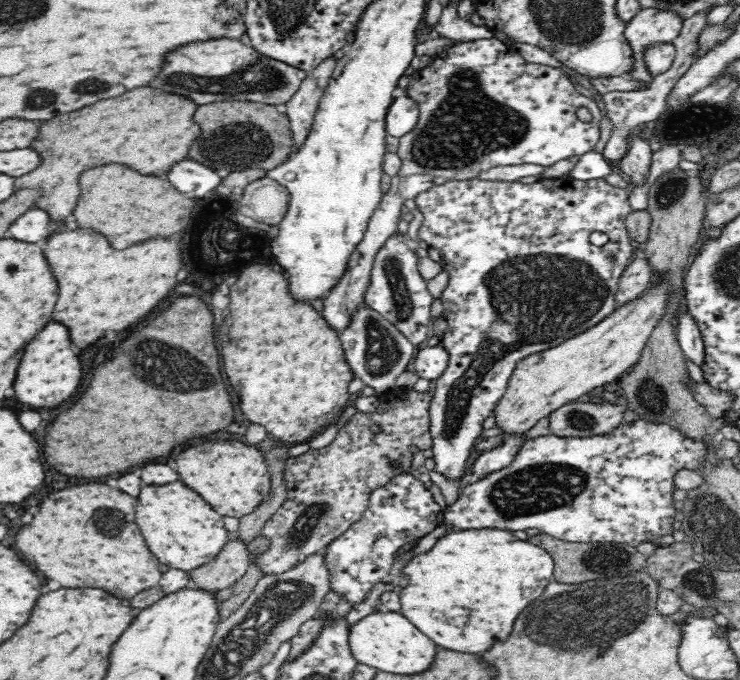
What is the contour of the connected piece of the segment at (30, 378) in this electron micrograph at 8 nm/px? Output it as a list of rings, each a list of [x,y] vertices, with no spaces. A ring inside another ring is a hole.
[[[52,320],[36,338],[26,346],[24,358],[20,360],[18,376],[14,382],[16,398],[22,404],[28,404],[32,408],[46,408],[56,406],[68,398],[72,398],[78,392],[82,378],[82,366],[76,354],[72,354],[72,342],[68,328],[56,320]]]

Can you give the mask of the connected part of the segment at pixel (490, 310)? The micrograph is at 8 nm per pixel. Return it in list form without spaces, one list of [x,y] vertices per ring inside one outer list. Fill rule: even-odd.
[[[570,174],[555,179],[540,178],[531,184],[523,184],[518,181],[484,180],[478,176],[470,181],[456,180],[440,183],[438,186],[425,190],[413,198],[415,208],[423,216],[418,237],[426,242],[429,247],[441,251],[442,262],[440,264],[449,276],[448,284],[440,298],[444,307],[442,316],[448,322],[448,328],[443,337],[440,338],[440,343],[449,352],[449,364],[446,371],[432,383],[433,397],[429,408],[431,438],[433,439],[430,455],[435,462],[435,471],[442,474],[446,479],[459,483],[469,473],[468,458],[470,458],[470,450],[479,441],[482,432],[485,430],[482,426],[484,420],[494,413],[496,405],[504,396],[512,372],[519,360],[526,358],[529,354],[558,346],[561,342],[566,342],[569,338],[574,338],[577,334],[582,334],[585,330],[591,329],[615,312],[615,297],[619,282],[624,270],[630,265],[630,258],[635,254],[624,224],[625,218],[633,211],[629,203],[629,193],[628,190],[625,191],[608,184],[605,178],[582,181],[576,180]],[[596,231],[604,232],[610,237],[605,246],[594,246],[590,243],[590,235]]]

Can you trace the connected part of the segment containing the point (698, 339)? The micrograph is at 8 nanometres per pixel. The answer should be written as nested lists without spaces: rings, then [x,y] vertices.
[[[683,306],[681,313],[677,316],[677,337],[679,345],[687,358],[698,367],[704,366],[706,362],[705,346],[696,321]]]

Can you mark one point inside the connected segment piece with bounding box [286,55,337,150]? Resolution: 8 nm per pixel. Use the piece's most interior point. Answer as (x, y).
(301, 108)

